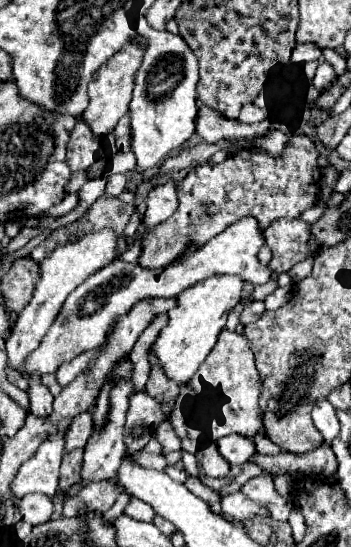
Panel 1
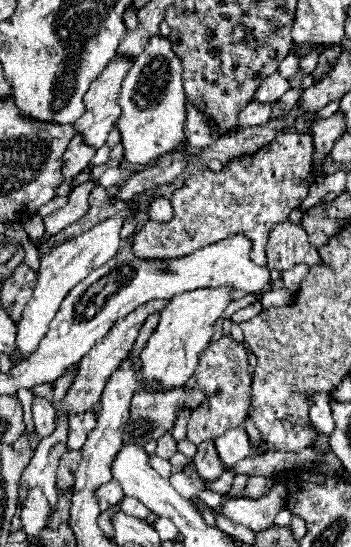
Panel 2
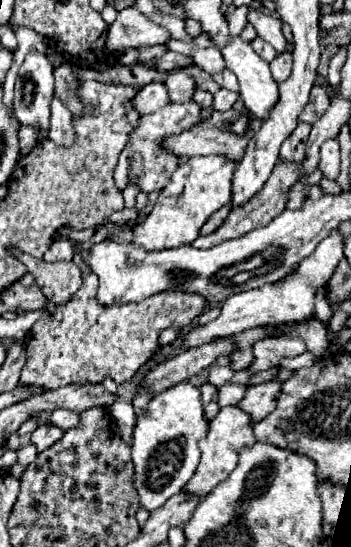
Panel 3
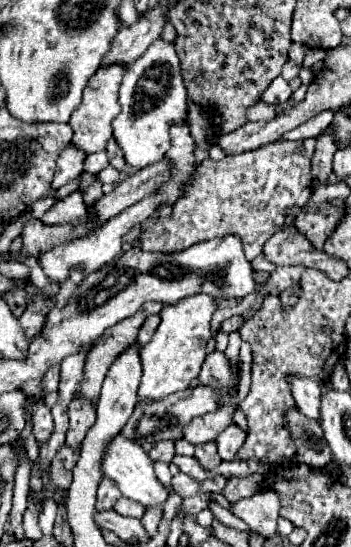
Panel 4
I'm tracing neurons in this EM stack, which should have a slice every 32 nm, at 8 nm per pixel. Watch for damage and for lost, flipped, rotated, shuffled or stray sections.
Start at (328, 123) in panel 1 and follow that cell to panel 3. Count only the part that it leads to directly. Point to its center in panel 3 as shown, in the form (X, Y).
(6, 379)

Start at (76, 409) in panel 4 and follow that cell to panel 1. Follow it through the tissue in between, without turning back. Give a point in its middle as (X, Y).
(76, 436)

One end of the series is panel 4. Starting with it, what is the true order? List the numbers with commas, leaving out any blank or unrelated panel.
4, 3, 2, 1

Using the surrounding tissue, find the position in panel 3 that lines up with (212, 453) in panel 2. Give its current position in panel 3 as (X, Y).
(173, 92)

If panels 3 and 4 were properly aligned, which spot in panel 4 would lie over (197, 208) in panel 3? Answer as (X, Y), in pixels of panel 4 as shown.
(169, 340)

